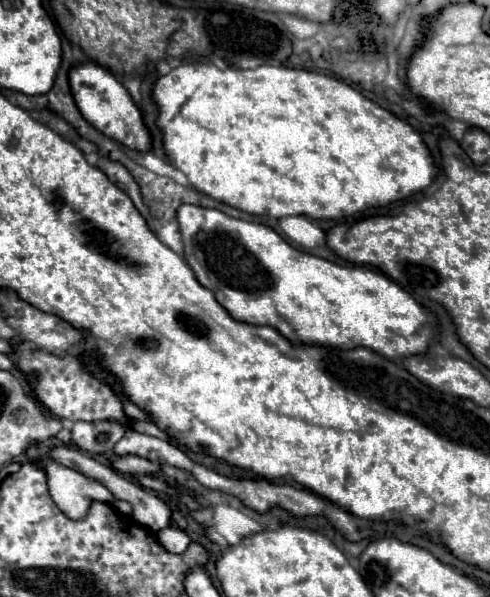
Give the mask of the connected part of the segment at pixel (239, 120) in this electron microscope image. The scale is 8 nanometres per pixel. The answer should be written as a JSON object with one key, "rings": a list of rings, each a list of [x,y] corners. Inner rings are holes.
{"rings":[[[203,62],[183,64],[183,66],[173,68],[167,76],[161,76],[157,80],[157,86],[153,90],[153,98],[161,110],[157,124],[163,132],[163,142],[165,142],[165,150],[171,158],[171,164],[177,170],[181,170],[199,192],[205,192],[211,198],[225,202],[233,208],[239,208],[243,212],[249,212],[249,214],[263,216],[267,212],[273,218],[301,214],[301,216],[309,216],[313,220],[339,220],[339,218],[363,212],[367,208],[387,206],[391,202],[405,200],[411,194],[417,194],[417,192],[425,190],[427,186],[431,186],[431,182],[437,178],[437,172],[439,172],[431,150],[423,142],[421,134],[411,128],[409,122],[399,120],[389,110],[381,108],[379,104],[375,104],[373,100],[369,100],[367,96],[363,96],[361,92],[351,88],[349,84],[335,80],[335,78],[329,78],[325,74],[297,70],[297,68],[285,68],[285,66],[259,66],[253,70],[237,70],[235,72],[233,68],[219,70],[211,62],[205,62],[205,66],[203,66]]]}

